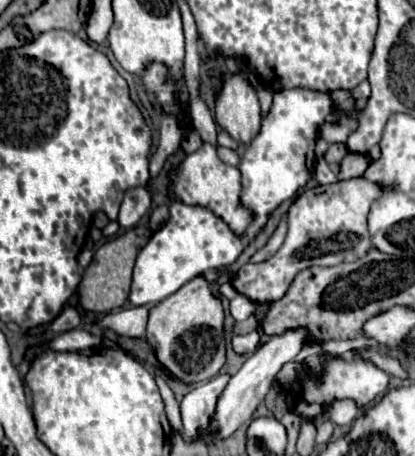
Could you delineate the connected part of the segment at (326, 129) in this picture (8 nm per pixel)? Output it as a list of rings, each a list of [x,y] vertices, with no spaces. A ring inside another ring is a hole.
[[[344,117],[338,125],[334,123],[322,123],[320,125],[320,137],[328,143],[346,143],[348,133],[356,129],[356,119],[354,117]]]

